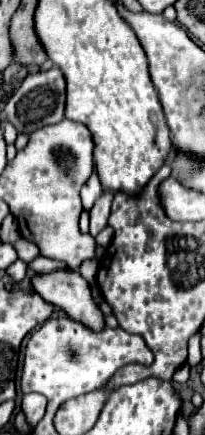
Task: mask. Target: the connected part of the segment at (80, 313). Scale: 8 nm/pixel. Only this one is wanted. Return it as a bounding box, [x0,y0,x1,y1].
[31,270,105,332]

